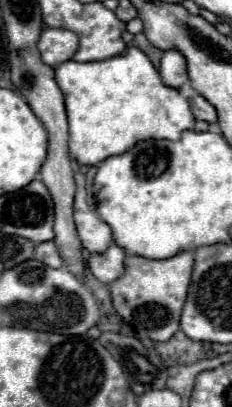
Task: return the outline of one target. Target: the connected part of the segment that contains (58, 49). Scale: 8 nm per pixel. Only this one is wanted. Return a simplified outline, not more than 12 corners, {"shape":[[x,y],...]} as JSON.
{"shape":[[44,29],[38,41],[42,61],[56,67],[70,61],[78,35]]}

